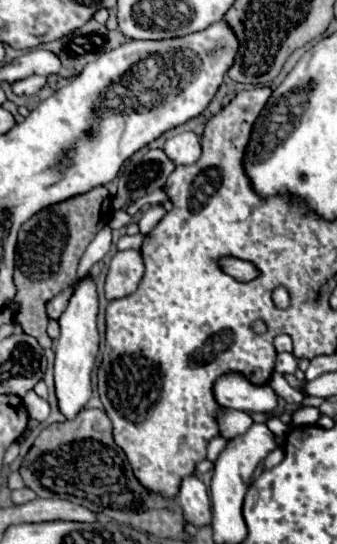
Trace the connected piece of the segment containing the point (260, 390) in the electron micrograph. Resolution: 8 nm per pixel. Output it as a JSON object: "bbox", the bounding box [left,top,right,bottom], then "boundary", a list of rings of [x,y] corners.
{"bbox":[214,375,278,413],"boundary":[[[222,375],[214,383],[214,397],[224,409],[246,413],[270,413],[278,405],[278,395],[270,385],[252,385],[240,375]]]}

